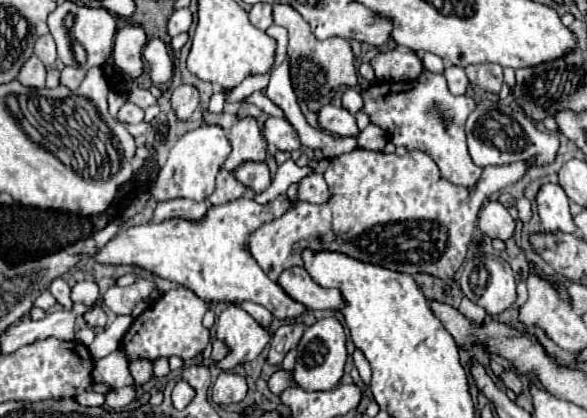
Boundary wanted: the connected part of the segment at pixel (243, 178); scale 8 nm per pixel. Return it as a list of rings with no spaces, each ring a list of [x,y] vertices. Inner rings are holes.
[[[246,163],[234,171],[234,177],[254,193],[262,193],[270,187],[270,171],[266,163]]]

